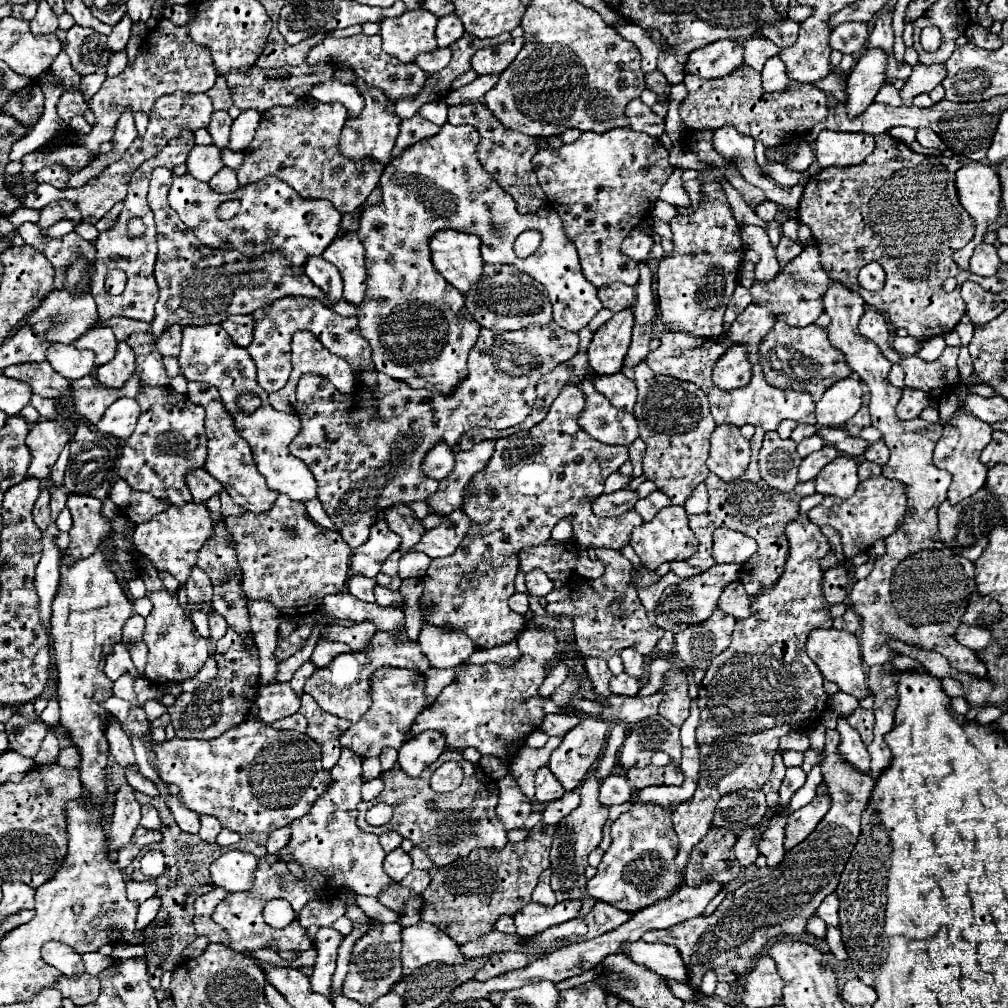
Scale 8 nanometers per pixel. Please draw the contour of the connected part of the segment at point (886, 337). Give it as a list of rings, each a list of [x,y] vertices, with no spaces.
[[[866,310],[864,316],[860,318],[858,330],[862,336],[866,336],[868,340],[872,340],[874,344],[880,346],[880,350],[884,352],[884,356],[890,362],[898,362],[898,354],[890,348],[890,326],[884,320],[884,316],[876,310]]]

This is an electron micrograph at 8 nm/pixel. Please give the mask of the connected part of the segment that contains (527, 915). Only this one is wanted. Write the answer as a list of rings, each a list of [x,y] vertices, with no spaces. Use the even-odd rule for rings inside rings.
[[[564,900],[554,906],[530,902],[514,916],[516,934],[522,938],[532,938],[550,926],[556,926],[556,924],[576,918],[580,908],[582,908],[580,900]]]

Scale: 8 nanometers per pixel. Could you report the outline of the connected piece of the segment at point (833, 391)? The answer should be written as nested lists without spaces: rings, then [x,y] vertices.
[[[844,378],[832,384],[820,402],[816,402],[816,418],[820,426],[844,426],[862,404],[862,388],[856,378]]]

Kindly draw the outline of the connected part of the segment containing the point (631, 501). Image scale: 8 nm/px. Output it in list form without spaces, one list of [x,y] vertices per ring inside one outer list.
[[[618,490],[612,494],[600,494],[594,504],[592,510],[594,512],[602,512],[602,516],[620,516],[622,512],[634,508],[638,496],[632,490]]]

